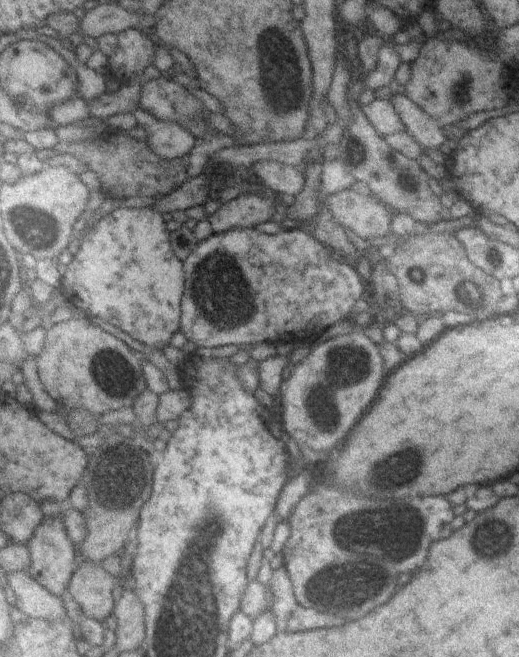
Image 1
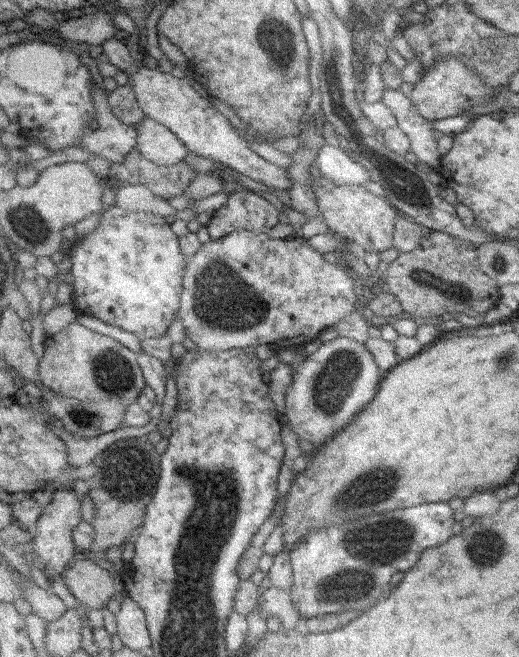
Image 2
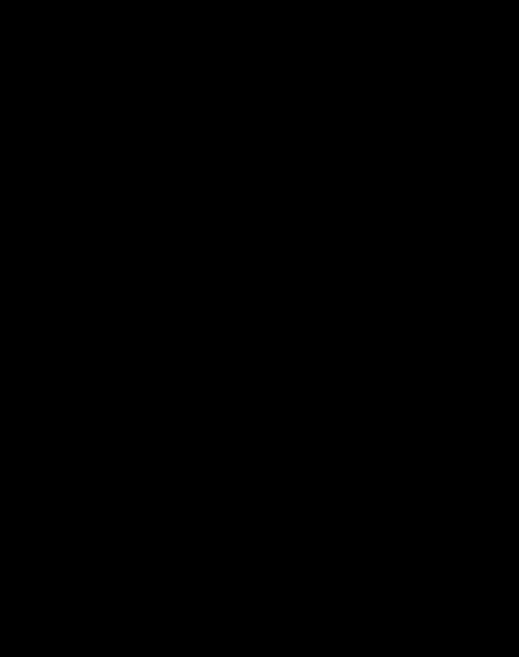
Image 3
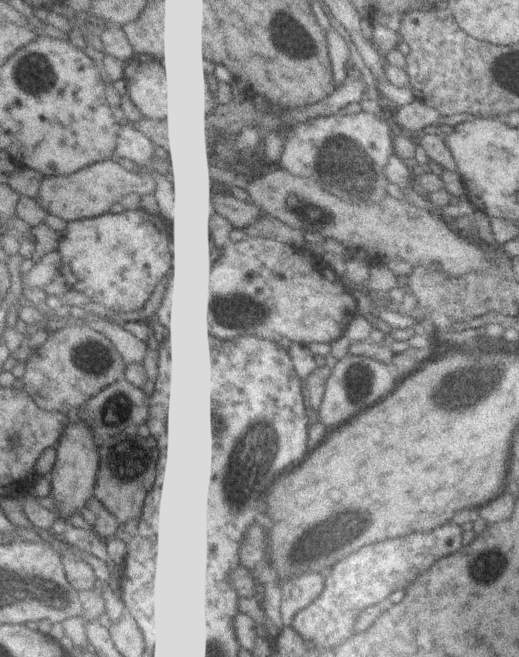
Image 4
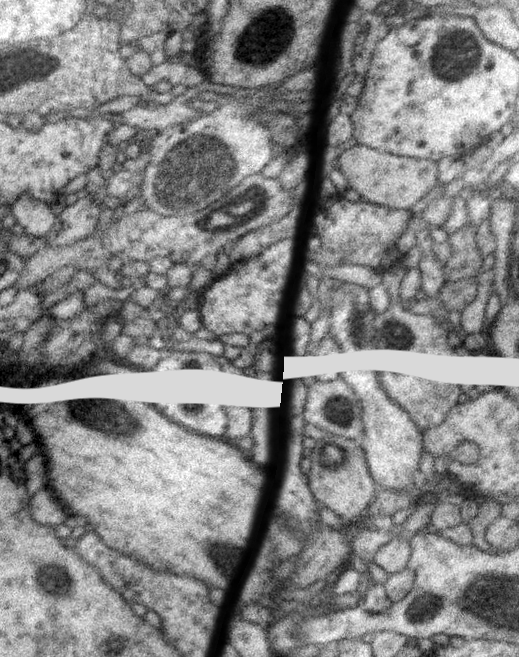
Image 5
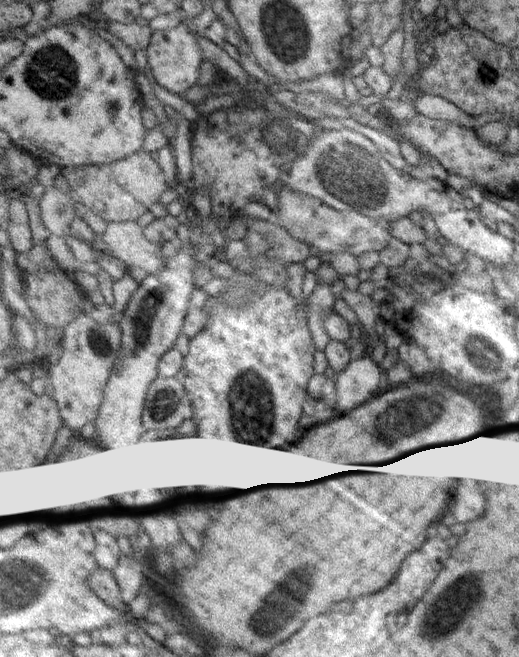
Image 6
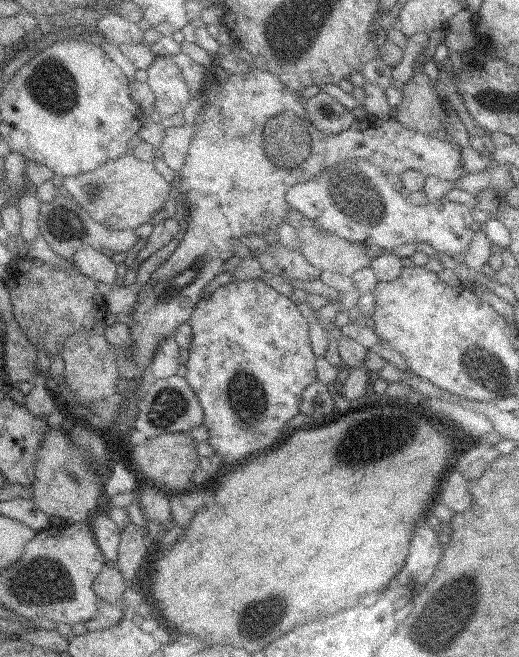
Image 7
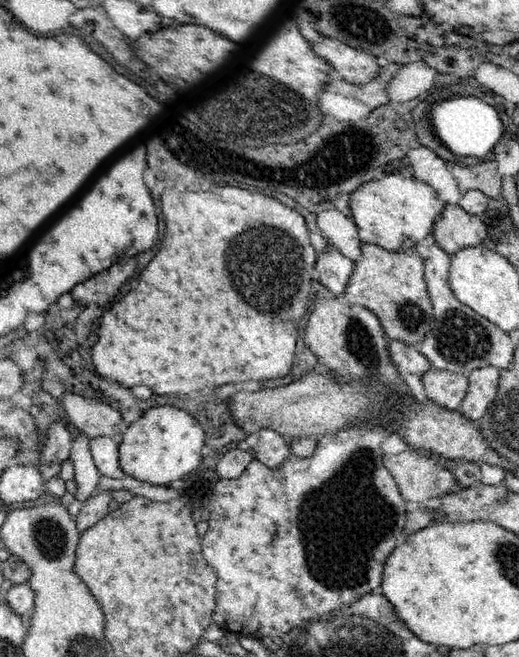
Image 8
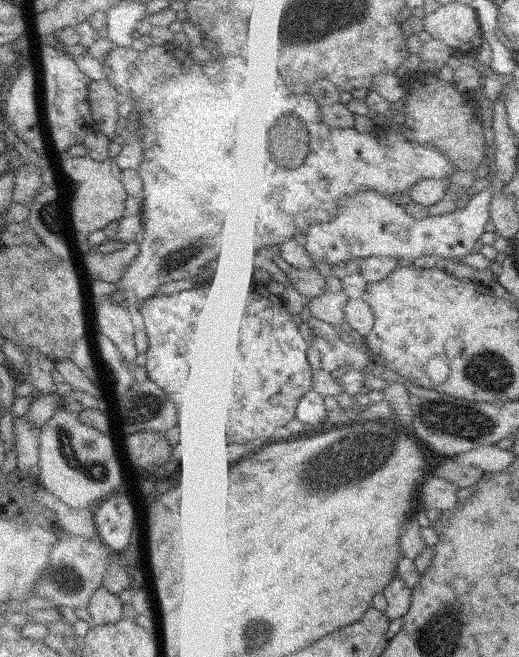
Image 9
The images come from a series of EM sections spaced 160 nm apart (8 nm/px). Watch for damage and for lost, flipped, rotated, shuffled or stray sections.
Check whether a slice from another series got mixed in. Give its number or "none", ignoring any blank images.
8

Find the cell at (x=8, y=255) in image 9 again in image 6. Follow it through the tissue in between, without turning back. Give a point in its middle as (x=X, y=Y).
(x=55, y=298)

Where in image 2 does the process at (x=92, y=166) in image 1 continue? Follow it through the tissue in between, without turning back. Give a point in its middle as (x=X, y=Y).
(x=168, y=182)

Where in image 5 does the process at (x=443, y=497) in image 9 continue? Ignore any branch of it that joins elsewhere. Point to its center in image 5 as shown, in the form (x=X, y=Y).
(x=43, y=509)

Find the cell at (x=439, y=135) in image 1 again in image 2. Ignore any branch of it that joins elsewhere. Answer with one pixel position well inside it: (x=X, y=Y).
(x=425, y=148)

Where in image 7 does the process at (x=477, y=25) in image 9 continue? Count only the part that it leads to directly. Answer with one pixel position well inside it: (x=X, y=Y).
(x=425, y=13)

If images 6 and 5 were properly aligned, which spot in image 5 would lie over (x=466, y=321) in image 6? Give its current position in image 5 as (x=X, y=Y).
(x=67, y=325)

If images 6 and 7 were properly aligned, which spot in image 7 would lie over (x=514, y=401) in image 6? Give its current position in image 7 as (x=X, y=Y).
(x=511, y=408)

